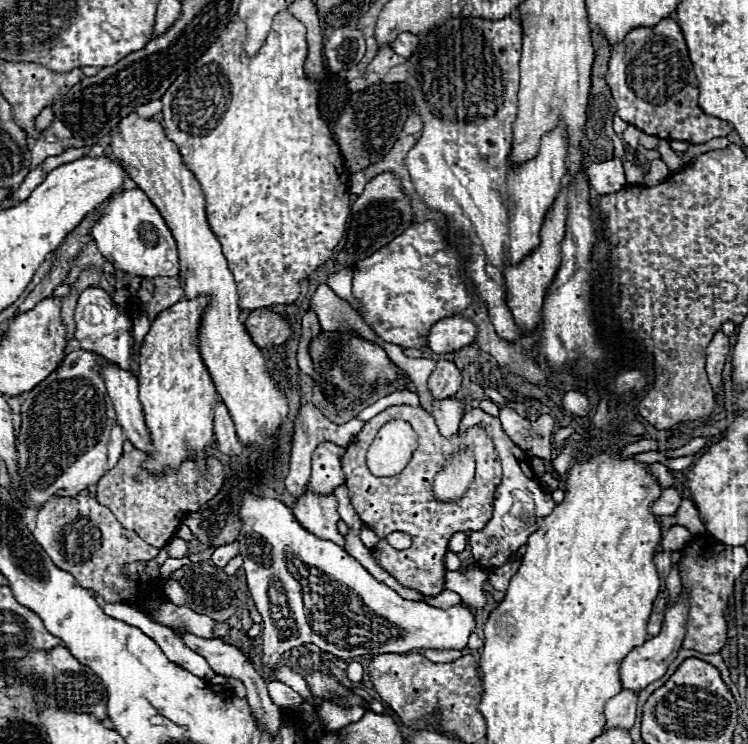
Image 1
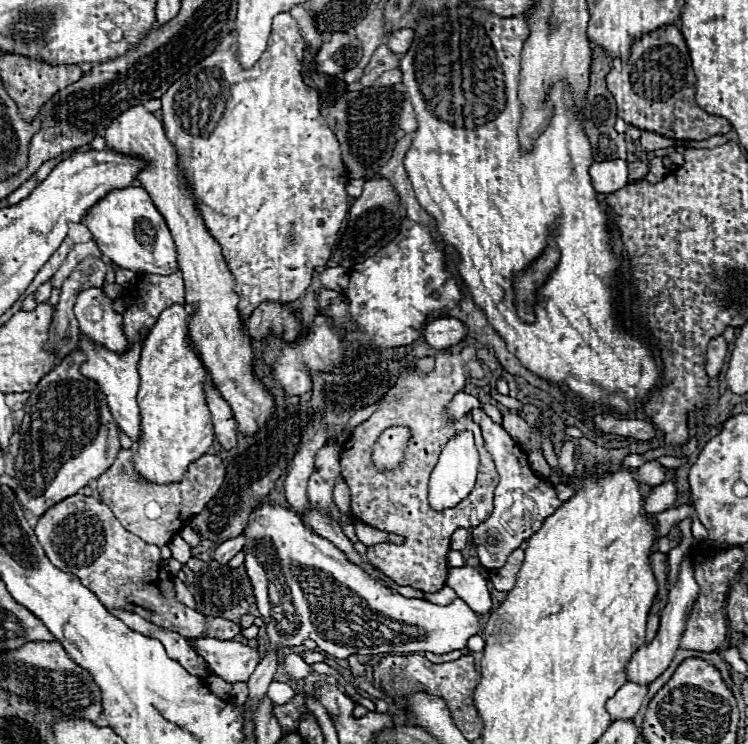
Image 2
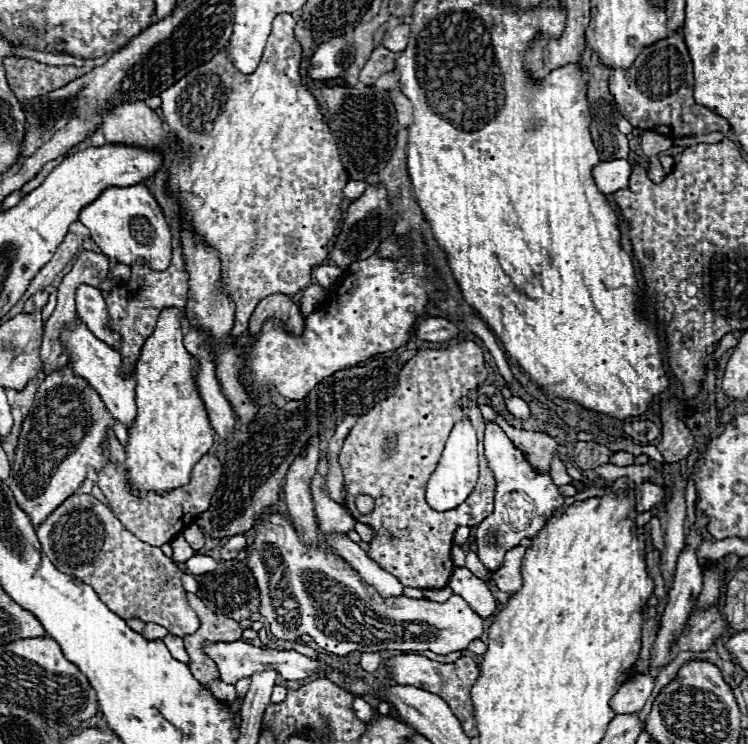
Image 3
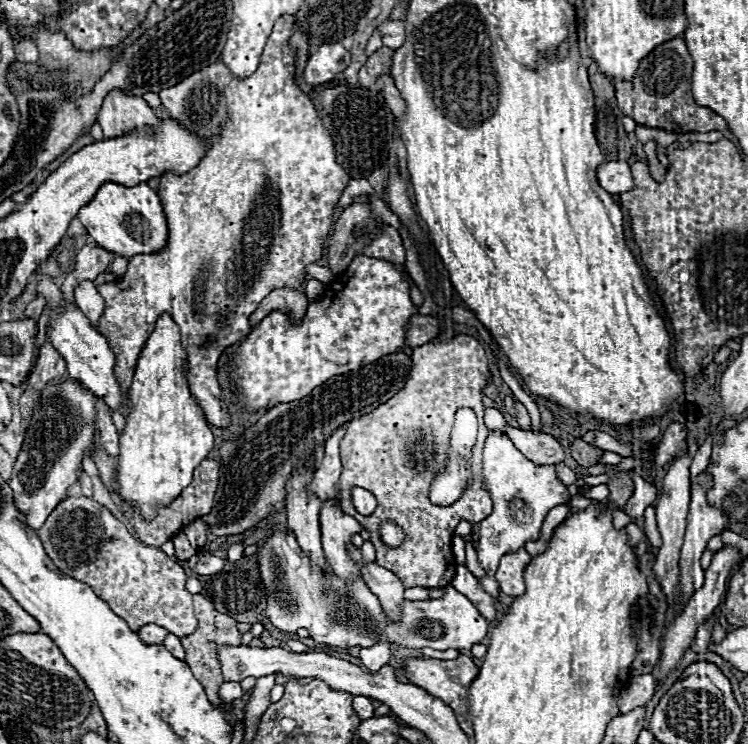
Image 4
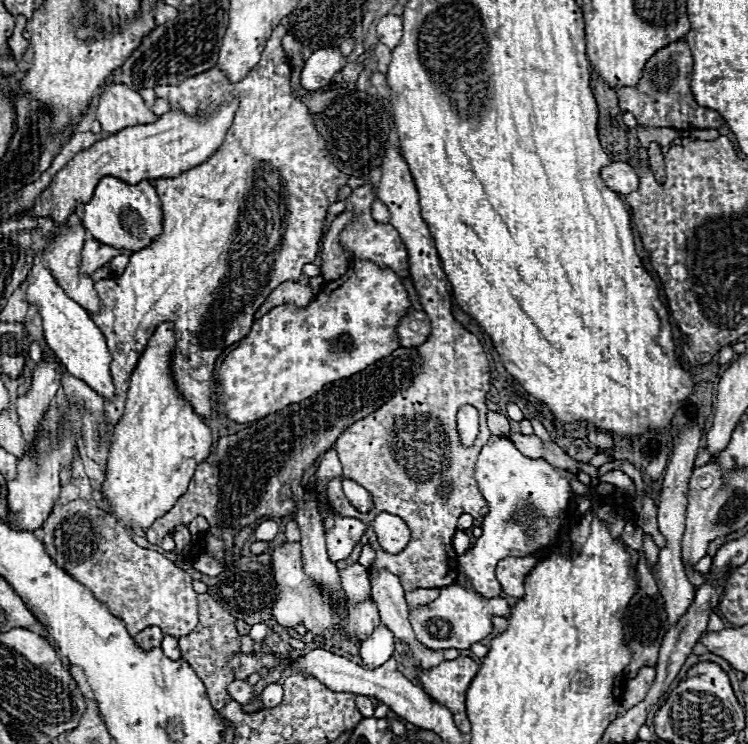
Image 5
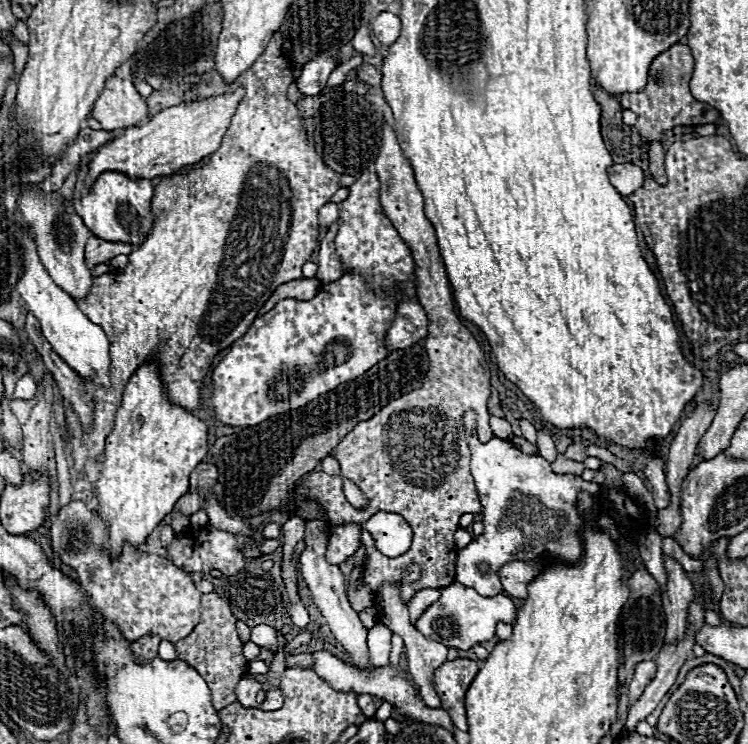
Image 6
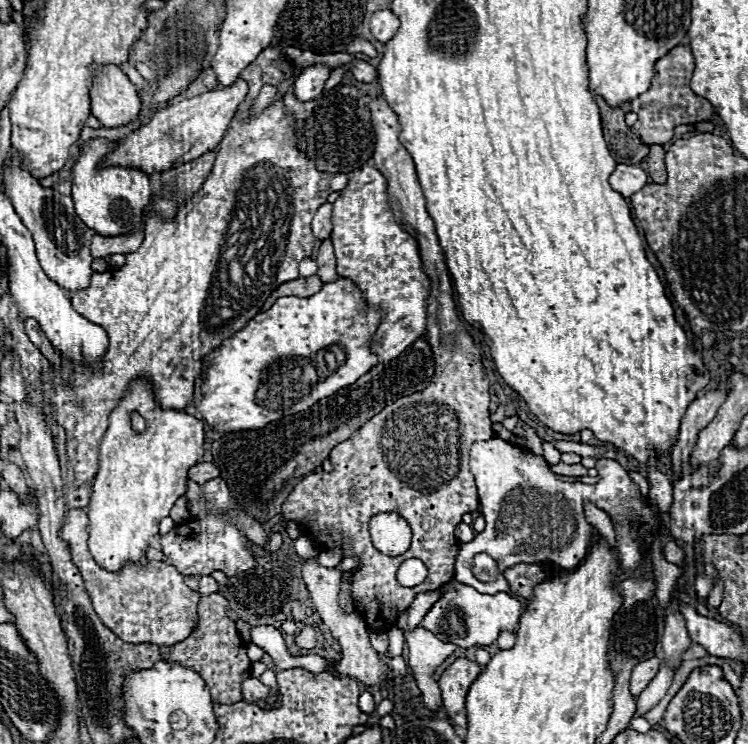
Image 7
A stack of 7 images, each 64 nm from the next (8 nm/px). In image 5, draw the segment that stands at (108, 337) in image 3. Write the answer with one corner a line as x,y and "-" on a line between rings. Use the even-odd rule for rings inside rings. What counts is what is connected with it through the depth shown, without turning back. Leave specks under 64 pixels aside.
64,224
64,228
58,230
56,240
52,240
48,250
42,254
42,258
48,262
50,272
60,282
64,292
86,312
98,314
100,298
94,292
94,282
92,278
78,274
84,234
86,230
82,226
72,230
70,224

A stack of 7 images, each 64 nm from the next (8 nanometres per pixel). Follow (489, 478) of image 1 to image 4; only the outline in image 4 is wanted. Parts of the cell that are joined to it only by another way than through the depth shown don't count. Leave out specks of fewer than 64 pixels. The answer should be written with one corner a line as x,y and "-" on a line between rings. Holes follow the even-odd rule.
464,334
440,336
434,342
414,348
412,368
406,374
404,388
370,414
352,420
348,424
346,436
340,442
344,470
338,480
338,504
370,532
370,542
376,548
376,564
394,572
406,588
448,586
456,574
456,562
452,554
452,536
456,526
462,520
478,524
492,512
492,500
486,492
482,476
482,448
488,436
488,428
482,420
482,388
486,386
486,380
488,362
484,346
476,338
-
460,408
472,408
480,426
480,438
472,458
476,480
470,488
466,488
462,500
442,508
428,500
428,490
434,476
446,464
450,430
454,424
454,414
-
354,486
364,488
376,496
378,508
370,516
362,516
354,510
350,496
-
386,520
404,528
404,542
398,548
388,548
380,540
380,522

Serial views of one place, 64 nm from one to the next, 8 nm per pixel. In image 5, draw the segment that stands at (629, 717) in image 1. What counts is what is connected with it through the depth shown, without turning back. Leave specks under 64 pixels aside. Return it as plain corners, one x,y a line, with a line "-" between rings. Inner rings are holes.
642,668
634,680
630,680
622,694
622,708
630,710
634,704
640,704
646,698
646,692
654,684
654,668

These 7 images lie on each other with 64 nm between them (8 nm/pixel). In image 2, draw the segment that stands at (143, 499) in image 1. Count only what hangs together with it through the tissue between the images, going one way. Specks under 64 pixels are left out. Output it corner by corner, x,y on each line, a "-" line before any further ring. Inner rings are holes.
120,450
112,468
108,468
98,478
100,500
112,508
114,516
128,532
134,532
144,542
154,544
158,548
166,546
188,524
192,514
202,512
202,508
216,496
224,482
222,460
212,454
204,454
202,458
194,460
186,468
184,478
172,484
152,484
144,480
142,476
138,476
132,458
132,450

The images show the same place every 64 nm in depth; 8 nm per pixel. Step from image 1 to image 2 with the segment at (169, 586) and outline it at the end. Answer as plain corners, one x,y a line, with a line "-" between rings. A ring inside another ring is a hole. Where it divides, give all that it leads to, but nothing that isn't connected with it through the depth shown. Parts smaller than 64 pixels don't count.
180,578
174,580
174,592
176,592
176,598
178,598
182,604
186,604
186,606
190,606
190,608
196,606
196,604
194,604
194,596
188,592
188,588
184,586
184,582
182,582

